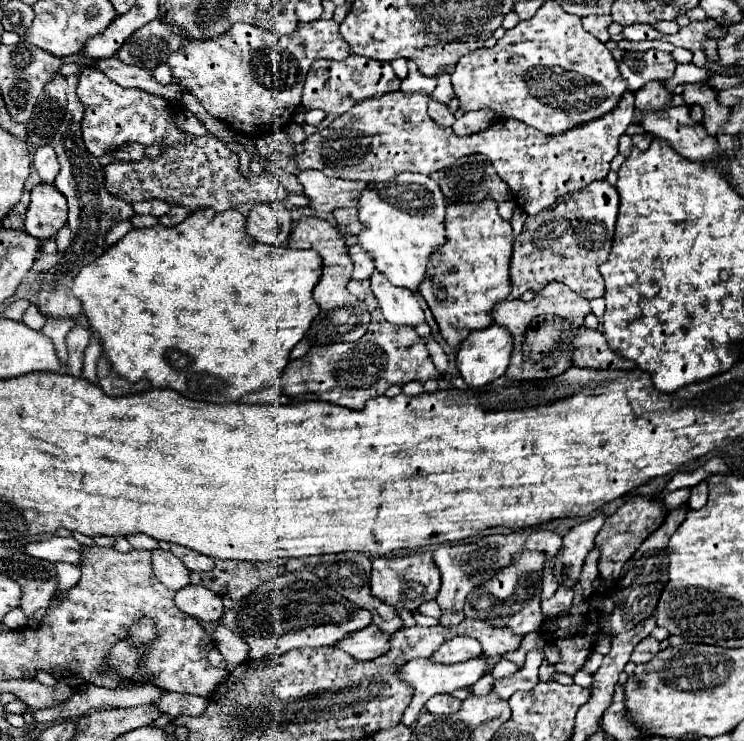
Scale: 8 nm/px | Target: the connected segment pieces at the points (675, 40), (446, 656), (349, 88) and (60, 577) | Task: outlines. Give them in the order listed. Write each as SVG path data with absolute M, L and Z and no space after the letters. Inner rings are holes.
M707 20L707 22L691 22L689 26L681 28L675 36L671 36L671 40L667 40L667 42L675 44L675 46L689 48L689 50L695 54L695 56L693 56L693 64L695 64L695 66L705 66L709 58L703 54L701 44L703 44L703 42L707 42L705 32L707 32L709 28L715 28L715 26L721 26L721 24L719 24L717 20Z
M457 636L457 638L447 640L431 656L431 660L443 662L443 664L455 664L455 662L465 662L475 656L481 656L481 644L471 636Z
M347 56L345 60L337 62L337 60L317 60L305 80L305 88L303 88L303 108L311 110L311 108L319 108L327 114L345 114L347 110L351 110L351 106L355 106L361 100L367 98L381 98L389 92L395 92L401 88L401 80L397 78L397 74L393 72L389 62L379 62L379 60L367 60L363 56Z
M57 564L57 590L55 590L55 600L63 600L63 596L79 582L81 578L81 570L75 564Z

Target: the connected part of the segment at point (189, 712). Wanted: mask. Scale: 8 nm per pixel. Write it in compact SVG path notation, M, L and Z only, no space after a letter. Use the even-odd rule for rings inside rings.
M165 692L163 700L159 700L157 706L163 708L163 714L169 714L173 718L177 718L177 716L197 716L207 708L207 698L191 696L191 694Z

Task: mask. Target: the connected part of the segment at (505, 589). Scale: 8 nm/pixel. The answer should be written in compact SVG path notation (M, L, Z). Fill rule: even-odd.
M527 550L515 554L513 558L515 560L511 562L511 566L503 568L503 572L499 570L485 584L471 590L471 594L465 600L465 616L489 620L495 626L505 626L519 634L529 634L533 630L539 630L543 622L539 598L541 598L541 570L545 564L545 554Z

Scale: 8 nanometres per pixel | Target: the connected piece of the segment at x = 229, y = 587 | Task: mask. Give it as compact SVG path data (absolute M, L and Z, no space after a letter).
M215 560L217 566L211 572L193 572L191 584L205 586L221 596L229 596L239 600L239 596L247 596L257 586L265 584L267 580L285 574L285 560L275 562L229 562L229 560Z

